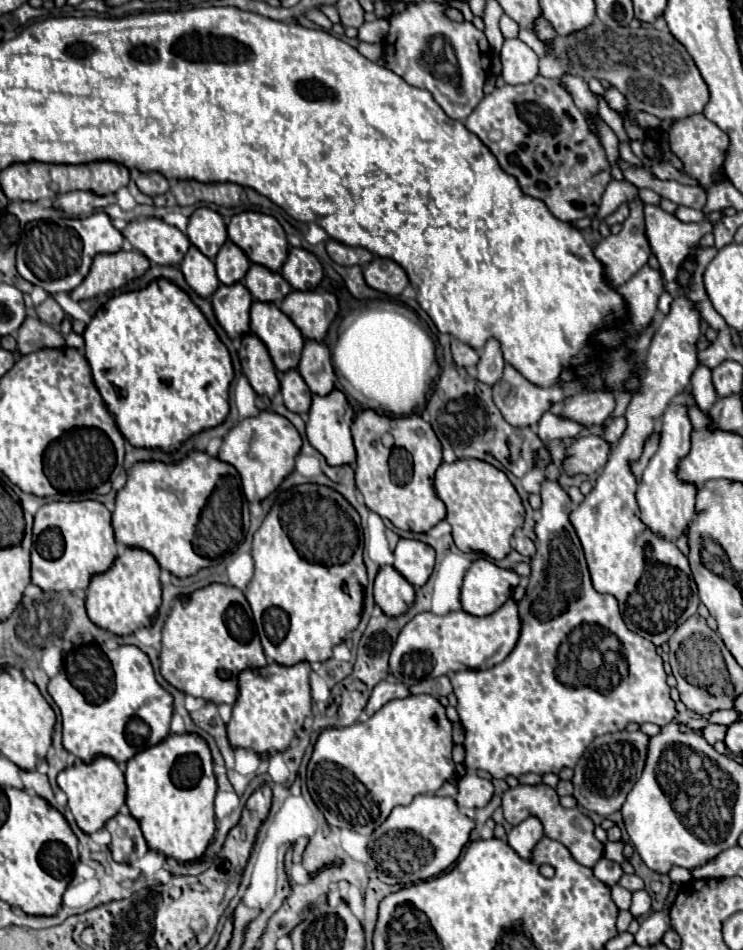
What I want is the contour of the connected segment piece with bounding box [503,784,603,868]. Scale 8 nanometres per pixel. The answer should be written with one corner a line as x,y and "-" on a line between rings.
519,784
517,788
509,788
505,794
503,794
503,814
505,814
505,820
511,824
511,826
517,826
521,824
523,820
527,820
529,816
535,816
541,820
543,828
545,828
545,836
551,838
551,840
557,840
561,842
569,852
571,856
591,868
597,864
597,860
603,856
603,844
595,838
593,834
593,820
589,816
585,816
579,808
563,808
559,804
559,794
545,786
545,784
539,784
539,786
525,786
525,784

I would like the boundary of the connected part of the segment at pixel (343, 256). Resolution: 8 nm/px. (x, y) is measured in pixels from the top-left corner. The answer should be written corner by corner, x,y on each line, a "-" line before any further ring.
329,240
327,244
327,254
341,266
357,266
359,264
359,256
357,250
345,244
339,244
335,240

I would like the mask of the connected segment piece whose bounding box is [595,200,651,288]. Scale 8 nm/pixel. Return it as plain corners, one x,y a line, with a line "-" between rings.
631,200
629,202
631,214
629,218
623,222
623,230
615,236
607,236
601,240
601,244
595,248
595,258
601,262
603,266
603,276
607,280
607,284
611,288
619,288
621,284
625,284
639,268
643,268
649,260
651,248
649,242
645,240
645,224
643,224
643,202
641,200

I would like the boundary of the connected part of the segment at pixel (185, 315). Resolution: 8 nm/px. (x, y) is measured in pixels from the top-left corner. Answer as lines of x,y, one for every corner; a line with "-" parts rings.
157,280
145,290
113,296
87,324
83,338
93,382
107,410
113,414
119,432
131,446
175,452
193,434
227,420
229,384
233,380
229,352
201,310
173,282

